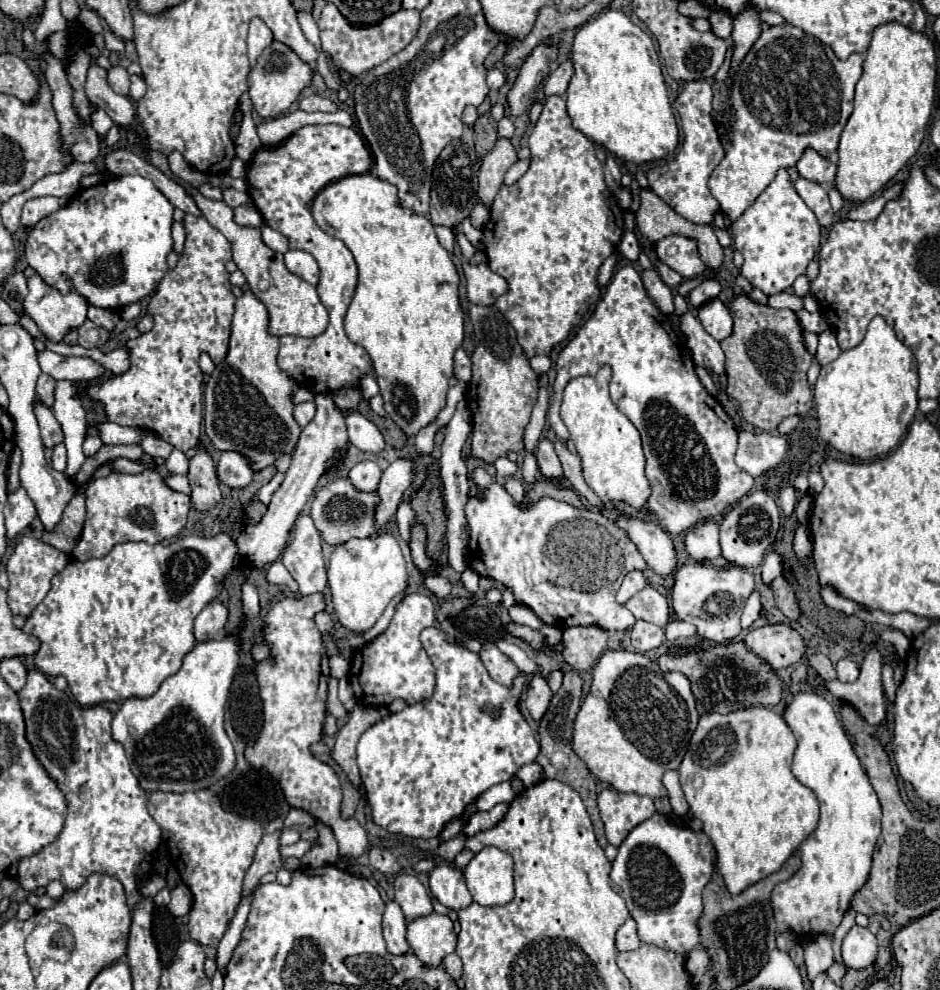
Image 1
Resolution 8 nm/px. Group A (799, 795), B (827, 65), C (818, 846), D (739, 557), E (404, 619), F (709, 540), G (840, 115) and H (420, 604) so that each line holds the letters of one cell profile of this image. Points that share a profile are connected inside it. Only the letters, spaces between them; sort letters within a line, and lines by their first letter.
A
B G
C
D
E H
F

